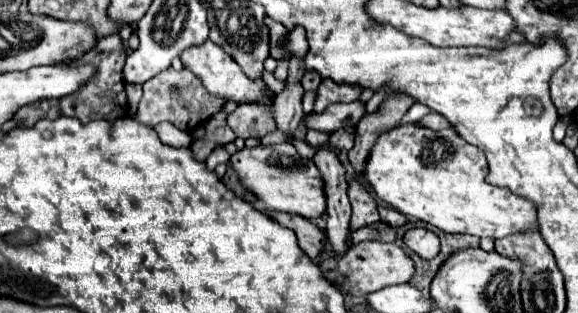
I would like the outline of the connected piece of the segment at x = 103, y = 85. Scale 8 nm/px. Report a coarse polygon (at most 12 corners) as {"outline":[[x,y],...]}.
{"outline":[[118,33],[72,65],[92,63],[96,77],[72,97],[40,101],[16,113],[22,127],[74,115],[80,123],[126,115]]}

